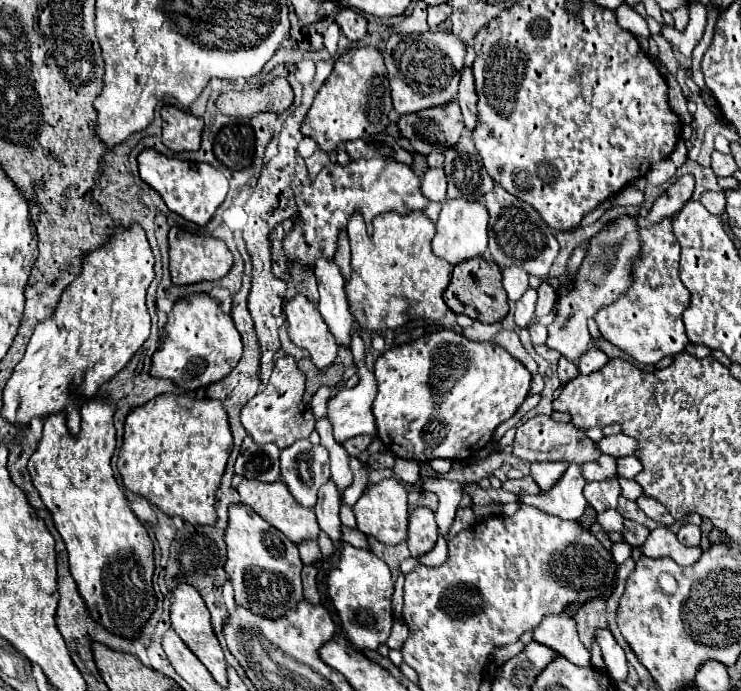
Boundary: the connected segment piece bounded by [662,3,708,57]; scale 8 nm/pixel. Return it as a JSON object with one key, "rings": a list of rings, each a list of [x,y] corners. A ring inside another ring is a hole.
{"rings":[[[689,3],[689,21],[684,31],[678,31],[674,27],[668,27],[668,25],[662,25],[662,37],[672,45],[676,47],[682,55],[687,57],[692,56],[694,47],[698,44],[702,36],[704,35],[707,24],[707,7],[700,5],[700,3]]]}

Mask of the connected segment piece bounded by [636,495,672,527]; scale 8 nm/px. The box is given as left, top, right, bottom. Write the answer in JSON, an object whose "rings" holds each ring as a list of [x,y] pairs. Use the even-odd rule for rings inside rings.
{"rings":[[[642,495],[642,497],[638,497],[638,507],[650,517],[650,519],[654,519],[654,521],[658,521],[658,523],[662,523],[662,525],[672,525],[672,515],[668,513],[668,509],[664,509],[664,505],[662,503],[658,503],[656,499],[652,499],[652,497],[648,497],[648,495]]]}

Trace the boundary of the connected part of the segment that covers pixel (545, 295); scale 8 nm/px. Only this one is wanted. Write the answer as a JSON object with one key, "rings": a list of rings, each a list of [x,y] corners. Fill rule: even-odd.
{"rings":[[[542,283],[538,287],[538,305],[536,305],[536,315],[542,317],[542,315],[548,315],[552,309],[554,309],[554,303],[556,303],[556,289],[550,285],[550,283]]]}

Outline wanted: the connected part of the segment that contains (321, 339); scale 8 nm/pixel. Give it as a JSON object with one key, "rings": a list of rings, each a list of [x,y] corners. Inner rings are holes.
{"rings":[[[296,295],[286,303],[284,313],[292,343],[302,347],[318,369],[330,365],[336,359],[338,345],[316,305],[304,295]]]}

